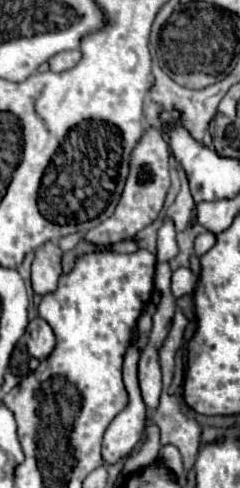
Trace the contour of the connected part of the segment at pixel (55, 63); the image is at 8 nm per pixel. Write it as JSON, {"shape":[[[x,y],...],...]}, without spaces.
{"shape":[[[69,50],[69,52],[61,52],[57,56],[53,56],[49,60],[49,66],[53,72],[63,72],[63,70],[69,70],[73,68],[81,58],[81,52],[79,50]]]}

